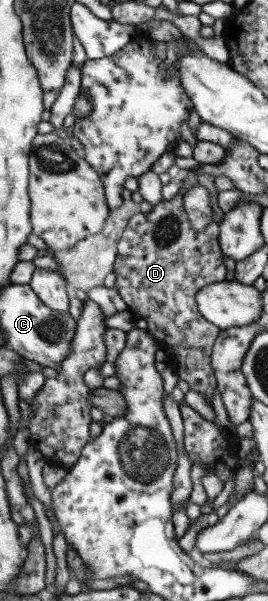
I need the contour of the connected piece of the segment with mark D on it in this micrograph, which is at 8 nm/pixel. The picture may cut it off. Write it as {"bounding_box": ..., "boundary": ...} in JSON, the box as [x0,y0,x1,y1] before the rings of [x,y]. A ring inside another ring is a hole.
{"bounding_box":[113,176,226,406],"boundary":[[[206,176],[206,186],[204,188],[208,190],[210,202],[214,202],[212,204],[214,220],[210,221],[210,224],[202,230],[195,231],[190,226],[187,214],[183,209],[183,196],[186,188],[181,188],[181,186],[170,200],[161,200],[152,206],[150,211],[146,213],[138,212],[128,219],[117,242],[117,253],[113,261],[113,272],[115,274],[113,288],[118,291],[127,306],[127,310],[153,338],[156,349],[160,348],[168,354],[170,365],[178,378],[187,382],[189,390],[195,390],[203,394],[211,406],[211,394],[216,389],[217,384],[209,358],[214,339],[221,330],[215,327],[214,324],[210,324],[198,312],[195,296],[206,285],[224,280],[226,270],[223,265],[224,256],[217,241],[217,224],[224,212],[217,207],[215,198],[218,190],[212,184],[211,176]]]}

